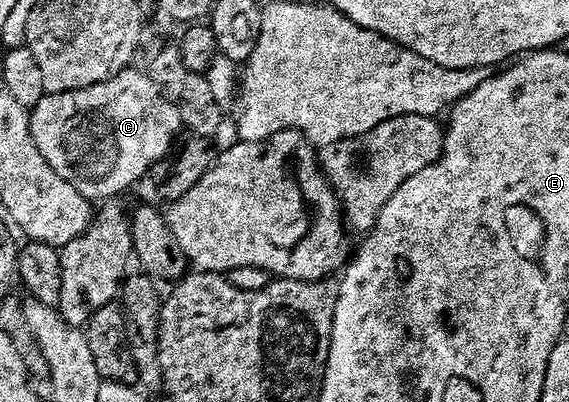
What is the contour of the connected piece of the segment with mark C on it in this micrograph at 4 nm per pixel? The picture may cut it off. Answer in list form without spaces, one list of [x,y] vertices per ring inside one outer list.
[[[127,69],[108,81],[60,93],[47,93],[29,112],[36,149],[57,175],[91,201],[110,201],[126,191],[174,146],[183,130],[178,107],[142,69]]]

